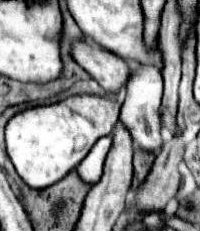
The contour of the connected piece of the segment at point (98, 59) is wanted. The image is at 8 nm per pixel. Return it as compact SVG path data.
M85 41L73 45L73 57L105 91L111 93L125 89L125 81L129 81L129 73L133 73L123 59Z

